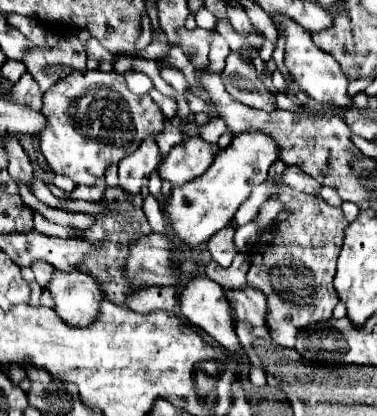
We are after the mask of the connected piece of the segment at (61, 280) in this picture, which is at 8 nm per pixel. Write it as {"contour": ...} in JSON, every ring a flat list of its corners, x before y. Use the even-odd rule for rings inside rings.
{"contour":[[55,270,51,282,45,286,55,300,57,316,71,326,87,326,103,300,97,282,85,272]]}

